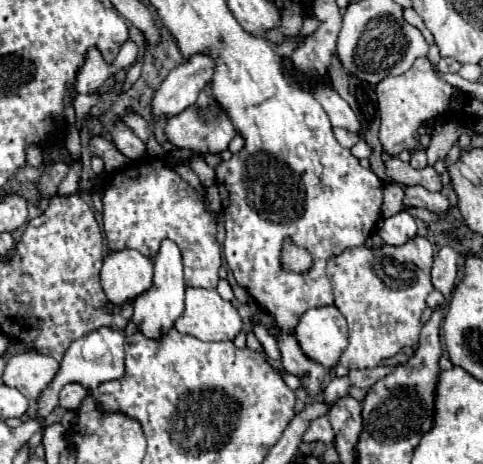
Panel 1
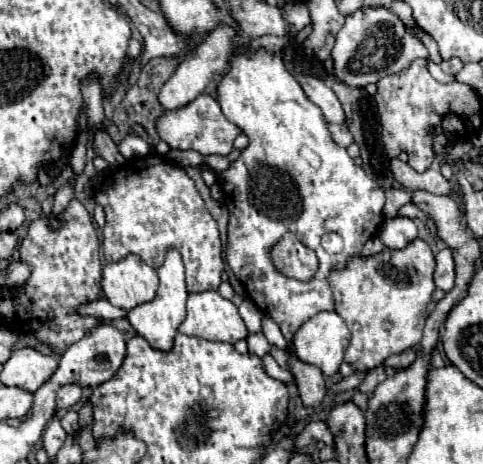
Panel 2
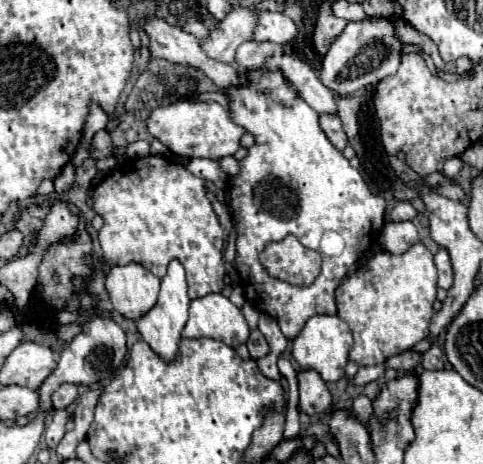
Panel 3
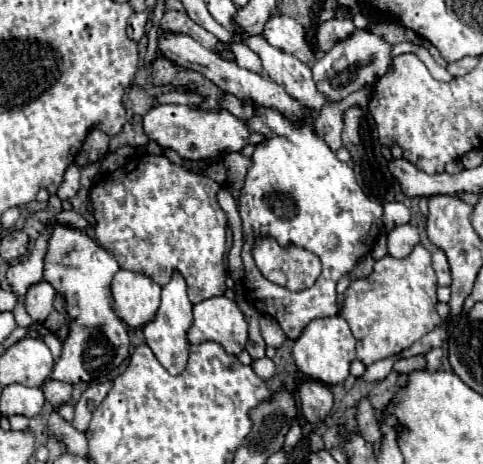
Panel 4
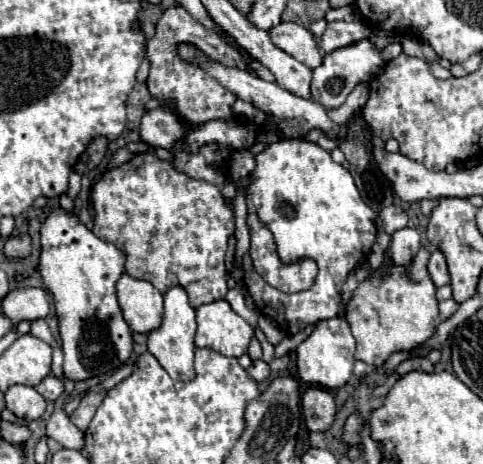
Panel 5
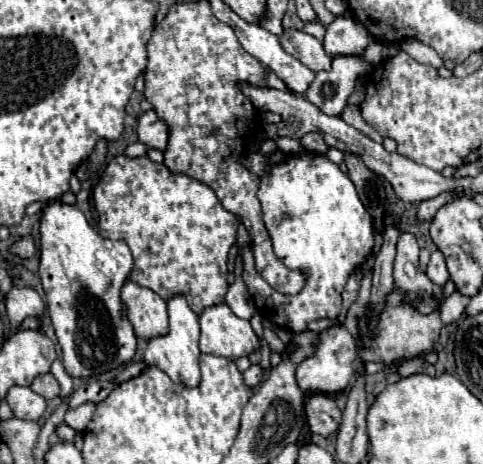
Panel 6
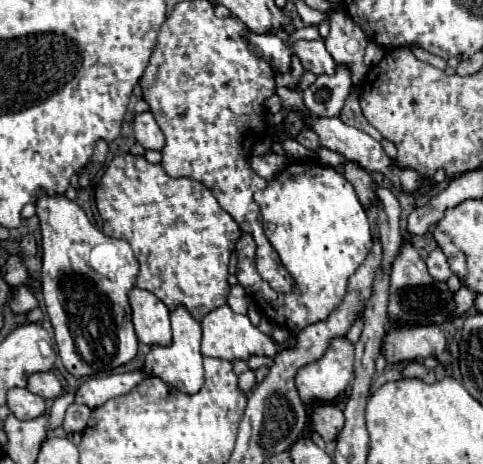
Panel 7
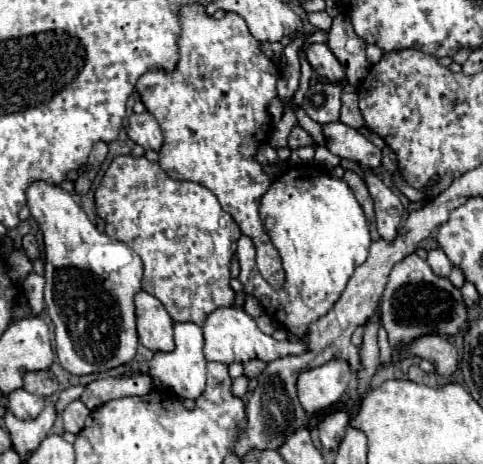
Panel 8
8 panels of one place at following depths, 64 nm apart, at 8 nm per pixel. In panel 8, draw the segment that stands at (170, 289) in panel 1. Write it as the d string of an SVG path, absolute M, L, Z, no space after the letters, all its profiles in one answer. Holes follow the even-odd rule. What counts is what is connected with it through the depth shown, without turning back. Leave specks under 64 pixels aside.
M174 322L174 342L176 342L176 348L172 352L154 352L148 374L150 378L160 380L176 396L194 400L196 396L202 394L206 386L206 358L202 354L202 348L204 348L202 328L196 326L194 322Z

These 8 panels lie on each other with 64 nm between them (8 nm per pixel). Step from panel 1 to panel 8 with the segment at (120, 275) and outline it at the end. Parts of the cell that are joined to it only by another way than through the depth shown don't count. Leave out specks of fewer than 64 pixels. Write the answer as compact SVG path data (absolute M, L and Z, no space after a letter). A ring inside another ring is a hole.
M140 290L134 296L138 340L152 352L170 352L174 348L172 318L158 298Z

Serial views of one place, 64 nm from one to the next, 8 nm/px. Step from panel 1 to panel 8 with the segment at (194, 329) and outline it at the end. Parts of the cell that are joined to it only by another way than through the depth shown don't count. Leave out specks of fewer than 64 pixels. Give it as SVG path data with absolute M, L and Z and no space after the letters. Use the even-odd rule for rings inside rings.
M234 306L214 310L206 318L202 330L204 330L204 356L210 362L222 362L222 364L242 362L244 364L244 362L248 362L252 358L258 358L258 360L264 360L264 362L272 362L272 360L284 358L288 354L304 352L304 342L302 340L298 340L298 342L290 342L290 340L278 342L272 336L260 332L256 322L248 314L244 310L240 310L240 308L234 308Z

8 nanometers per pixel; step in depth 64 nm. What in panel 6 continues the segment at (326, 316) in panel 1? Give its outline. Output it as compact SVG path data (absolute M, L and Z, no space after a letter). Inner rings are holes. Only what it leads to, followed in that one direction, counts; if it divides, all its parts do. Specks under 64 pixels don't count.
M332 324L330 328L318 334L316 350L298 364L296 368L298 386L302 388L302 392L324 392L324 394L342 392L354 374L354 360L356 360L354 336L346 330L344 324Z

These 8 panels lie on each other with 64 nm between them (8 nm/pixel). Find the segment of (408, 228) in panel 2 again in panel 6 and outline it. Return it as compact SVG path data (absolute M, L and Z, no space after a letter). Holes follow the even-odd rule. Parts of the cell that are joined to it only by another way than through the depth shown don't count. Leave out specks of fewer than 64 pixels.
M400 232L396 244L396 262L394 262L394 284L400 290L408 292L408 300L416 304L422 312L432 312L444 300L442 288L432 284L426 274L418 270L418 242L410 232Z

